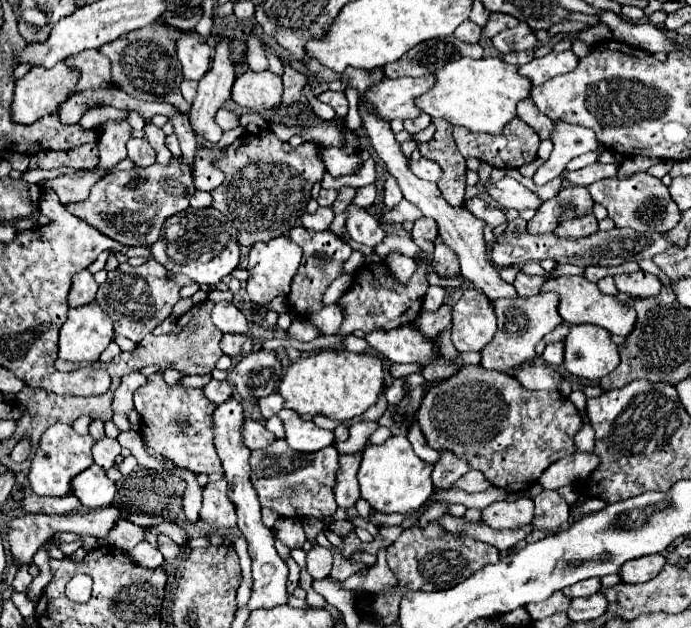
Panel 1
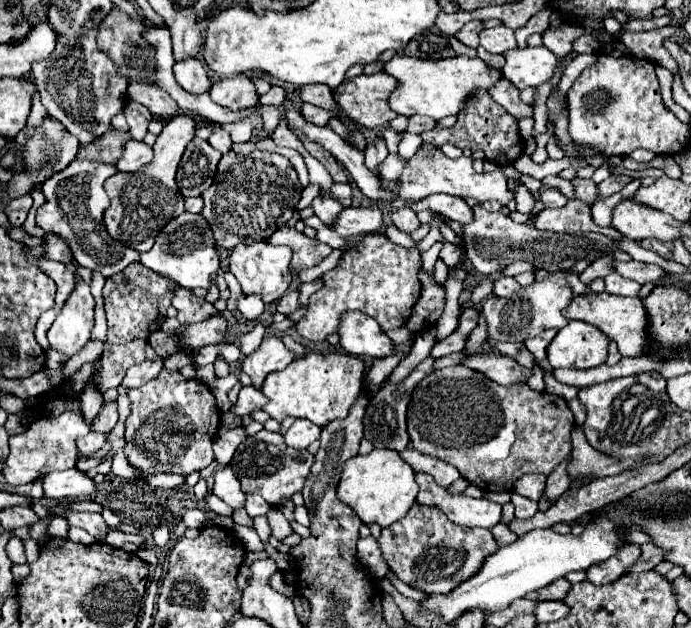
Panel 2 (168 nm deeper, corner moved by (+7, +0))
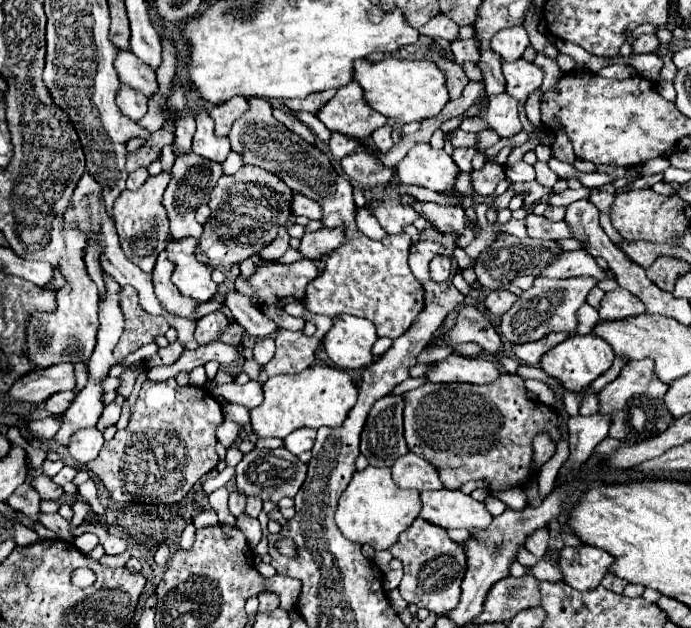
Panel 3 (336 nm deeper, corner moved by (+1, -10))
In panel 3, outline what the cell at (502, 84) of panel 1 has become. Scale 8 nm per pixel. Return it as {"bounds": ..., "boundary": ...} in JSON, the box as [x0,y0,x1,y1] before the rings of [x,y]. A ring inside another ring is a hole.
{"bounds":[352,57,448,123],"boundary":[[[386,57],[378,63],[370,63],[368,59],[354,61],[352,79],[362,87],[364,101],[384,117],[394,117],[398,123],[424,121],[436,117],[444,105],[448,103],[446,79],[444,73],[432,61],[408,61]]]}

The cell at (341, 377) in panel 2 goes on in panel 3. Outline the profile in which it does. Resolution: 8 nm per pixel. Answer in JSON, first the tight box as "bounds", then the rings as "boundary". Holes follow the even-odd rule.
{"bounds":[250,365,356,439],"boundary":[[[312,365],[296,375],[276,375],[264,385],[264,401],[250,411],[250,425],[256,437],[284,439],[300,427],[338,427],[346,419],[350,407],[354,407],[356,385],[342,369],[328,365]]]}

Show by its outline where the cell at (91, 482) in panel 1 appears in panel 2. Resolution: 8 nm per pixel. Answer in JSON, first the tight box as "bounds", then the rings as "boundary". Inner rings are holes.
{"bounds":[44,467,96,501],"boundary":[[[72,467],[60,473],[48,473],[44,477],[44,497],[50,501],[68,501],[68,499],[94,499],[96,483],[84,471]]]}

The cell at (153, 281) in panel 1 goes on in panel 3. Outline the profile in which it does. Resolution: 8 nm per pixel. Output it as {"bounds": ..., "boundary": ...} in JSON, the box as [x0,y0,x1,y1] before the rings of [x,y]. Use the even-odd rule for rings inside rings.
{"bounds":[114,287,168,359],"boundary":[[[124,287],[120,291],[120,307],[126,319],[126,329],[122,333],[122,339],[118,341],[114,349],[114,357],[122,359],[130,355],[132,351],[140,349],[146,343],[152,343],[156,335],[164,335],[168,331],[168,323],[162,317],[152,317],[138,307],[138,293],[134,287]]]}

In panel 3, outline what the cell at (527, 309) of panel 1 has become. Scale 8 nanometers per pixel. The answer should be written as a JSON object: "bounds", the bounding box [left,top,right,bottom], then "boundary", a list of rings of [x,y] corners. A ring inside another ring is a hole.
{"bounds":[500,277,596,343],"boundary":[[[572,277],[572,279],[536,279],[532,289],[524,291],[514,307],[502,315],[500,333],[514,343],[528,343],[542,339],[548,333],[576,331],[576,311],[586,301],[586,295],[596,287],[596,277]]]}

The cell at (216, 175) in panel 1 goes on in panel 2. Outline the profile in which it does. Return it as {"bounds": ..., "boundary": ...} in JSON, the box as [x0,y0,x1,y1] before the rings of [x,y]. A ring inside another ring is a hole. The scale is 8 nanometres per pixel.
{"bounds":[176,137,220,197],"boundary":[[[194,137],[188,143],[176,173],[184,197],[196,197],[212,185],[220,157],[220,151],[212,149],[212,145],[200,137]]]}

